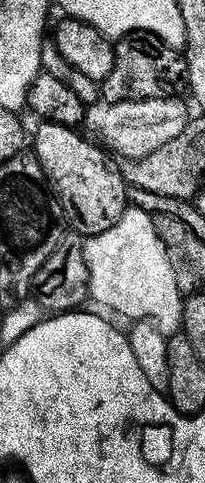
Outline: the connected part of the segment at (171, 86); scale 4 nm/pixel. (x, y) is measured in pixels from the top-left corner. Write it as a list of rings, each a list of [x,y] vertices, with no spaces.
[[[129,32],[114,41],[113,70],[101,82],[104,105],[126,100],[148,100],[174,96],[184,87],[187,78],[187,57],[182,51],[166,44],[152,32]]]

